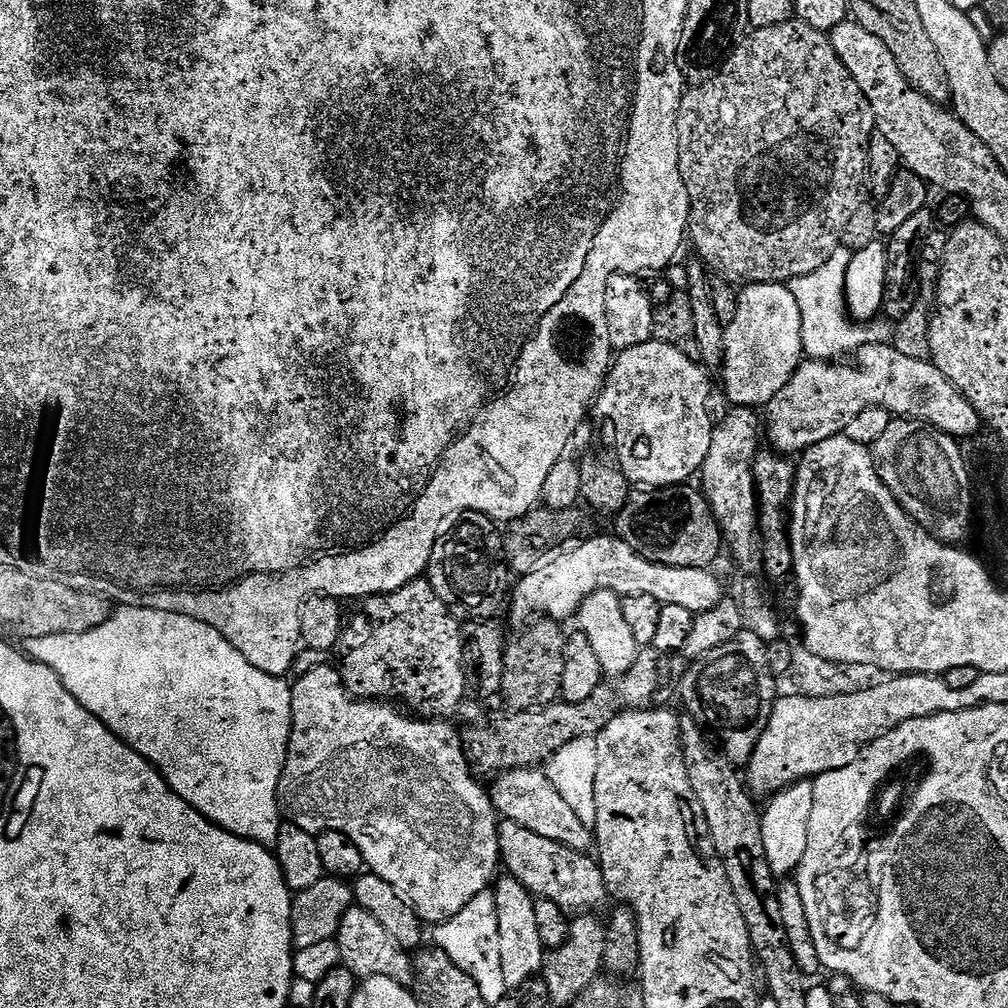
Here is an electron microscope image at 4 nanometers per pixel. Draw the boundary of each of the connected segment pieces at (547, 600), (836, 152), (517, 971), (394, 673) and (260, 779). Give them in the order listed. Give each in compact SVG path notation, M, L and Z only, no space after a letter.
M611 535L596 536L593 540L581 539L577 548L569 547L532 572L521 575L516 580L518 582L512 596L510 592L513 618L528 622L534 614L539 614L550 620L565 622L571 616L573 619L579 613L584 599L598 590L610 590L621 598L630 594L650 594L650 598L659 604L682 606L694 613L710 610L725 599L726 592L715 571L655 564L642 558L619 535Z
M793 22L791 24L779 24L778 26L770 26L769 28L757 28L749 31L744 37L741 44L736 45L736 52L730 58L730 62L726 62L726 66L718 73L708 84L692 86L685 91L683 98L680 99L680 109L678 110L678 118L676 119L676 133L680 139L680 169L682 170L682 178L686 182L686 190L688 197L692 203L692 214L688 222L687 235L690 237L690 244L696 247L695 254L717 277L723 278L733 286L747 286L750 284L783 284L797 280L799 276L810 274L814 270L818 270L818 266L822 266L830 258L830 254L834 254L834 250L841 247L843 232L847 228L847 224L851 222L851 218L857 213L858 208L862 207L870 196L870 177L868 175L868 151L870 150L870 142L872 134L876 131L876 115L870 106L870 102L866 98L866 94L862 94L862 90L858 86L858 82L854 82L854 78L850 74L850 70L846 70L846 66L842 66L842 58L838 58L838 54L834 50L829 33L820 32L818 29L812 29L810 25Z
M509 875L495 881L493 892L495 905L498 907L503 982L507 989L515 990L543 971L546 949L539 937L538 924L535 921L536 900L528 888Z
M426 578L412 580L397 592L369 596L363 604L372 619L372 637L345 658L349 669L339 669L345 688L361 700L405 700L413 713L424 718L452 718L468 692L461 621L434 594Z
M120 606L113 611L105 624L94 630L86 630L82 634L50 634L46 638L30 638L23 641L22 648L28 659L36 660L42 666L54 670L62 686L66 686L66 690L70 690L70 694L74 694L74 698L78 698L78 702L82 702L82 706L86 706L86 710L94 714L94 718L101 720L117 738L126 742L126 746L130 746L135 752L142 754L142 758L149 760L190 807L207 816L219 828L225 828L243 840L252 840L265 846L275 845L282 823L280 800L276 795L292 729L292 690L285 677L271 676L266 674L266 670L258 670L258 666L250 666L250 662L246 662L246 657L238 650L234 650L234 646L230 646L230 642L222 638L222 634L214 630L214 626L206 626L206 622L198 622L189 616L153 608Z

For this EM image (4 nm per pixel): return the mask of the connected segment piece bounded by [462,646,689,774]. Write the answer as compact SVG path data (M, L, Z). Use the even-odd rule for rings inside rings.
M651 646L639 649L634 658L634 666L626 670L626 674L615 677L611 682L605 682L585 698L583 702L570 702L569 704L557 702L548 704L544 708L531 710L508 710L512 712L496 712L485 724L476 724L473 728L463 729L464 753L473 773L492 772L499 774L509 772L515 768L540 768L547 765L556 751L578 738L596 737L613 718L622 712L649 712L652 708L668 708L671 700L677 699L680 684L684 675L688 673L689 661L678 652L663 652Z

